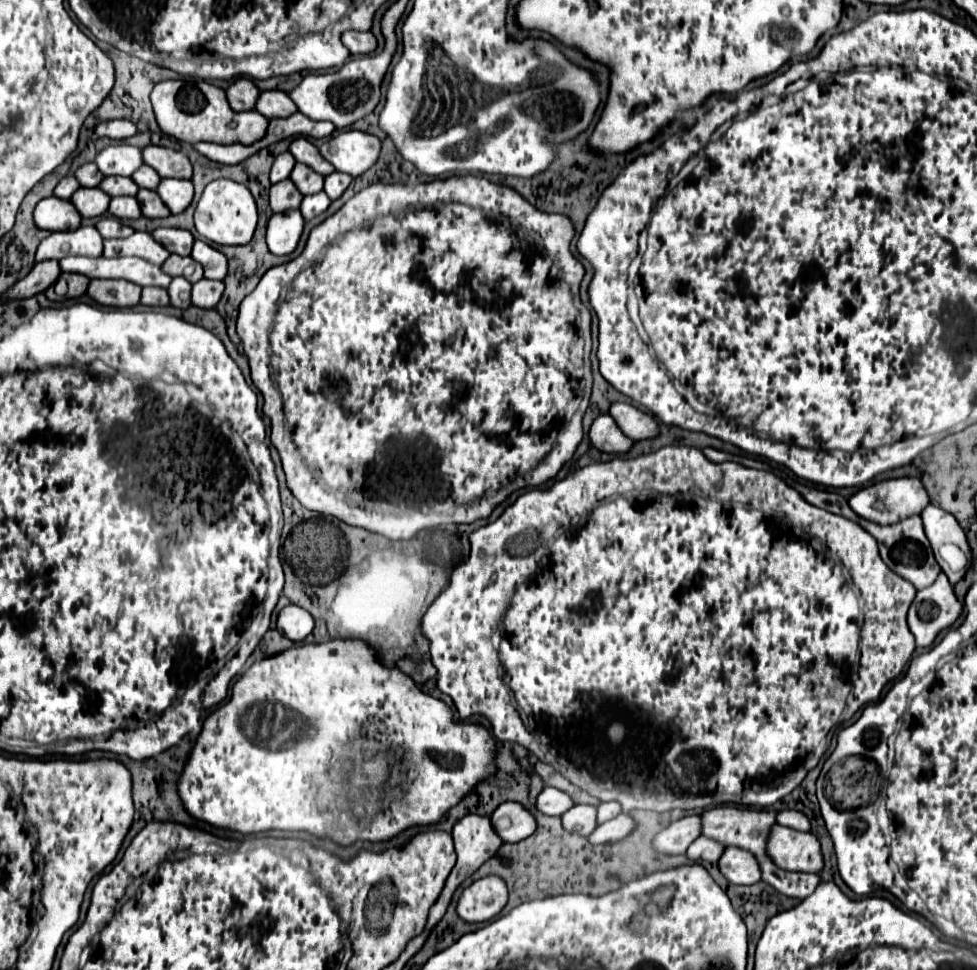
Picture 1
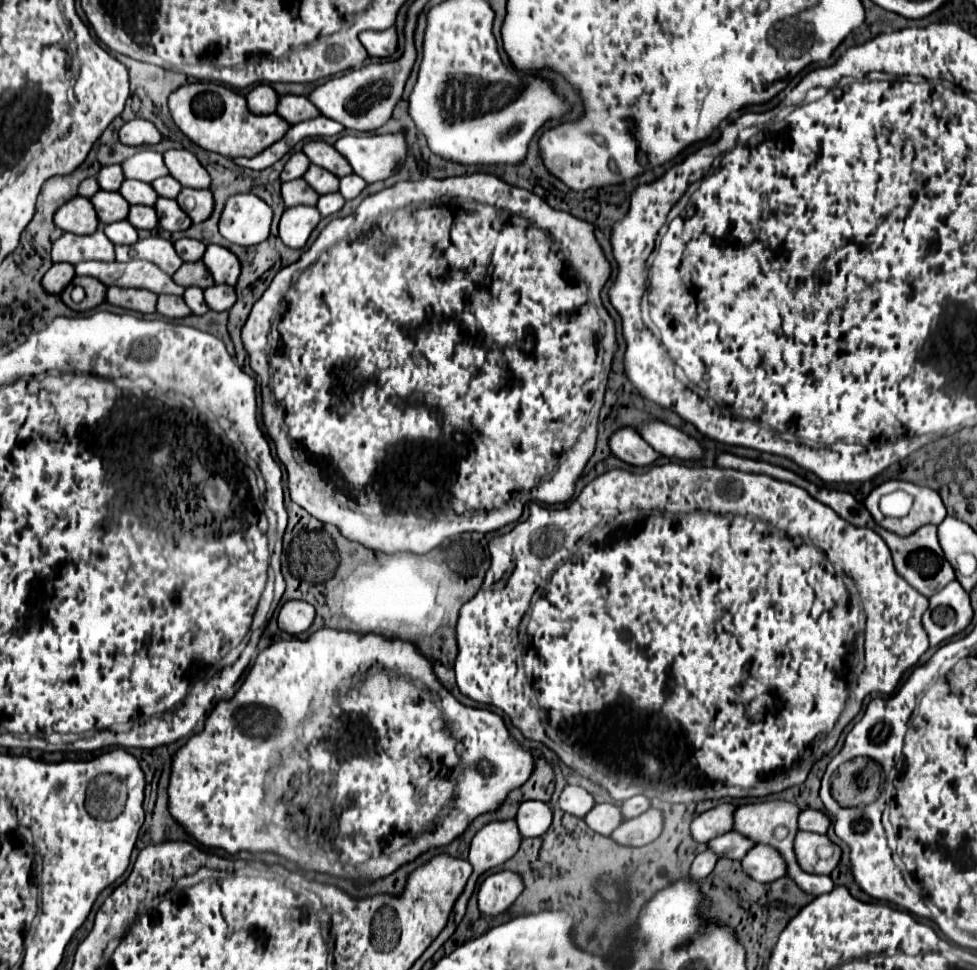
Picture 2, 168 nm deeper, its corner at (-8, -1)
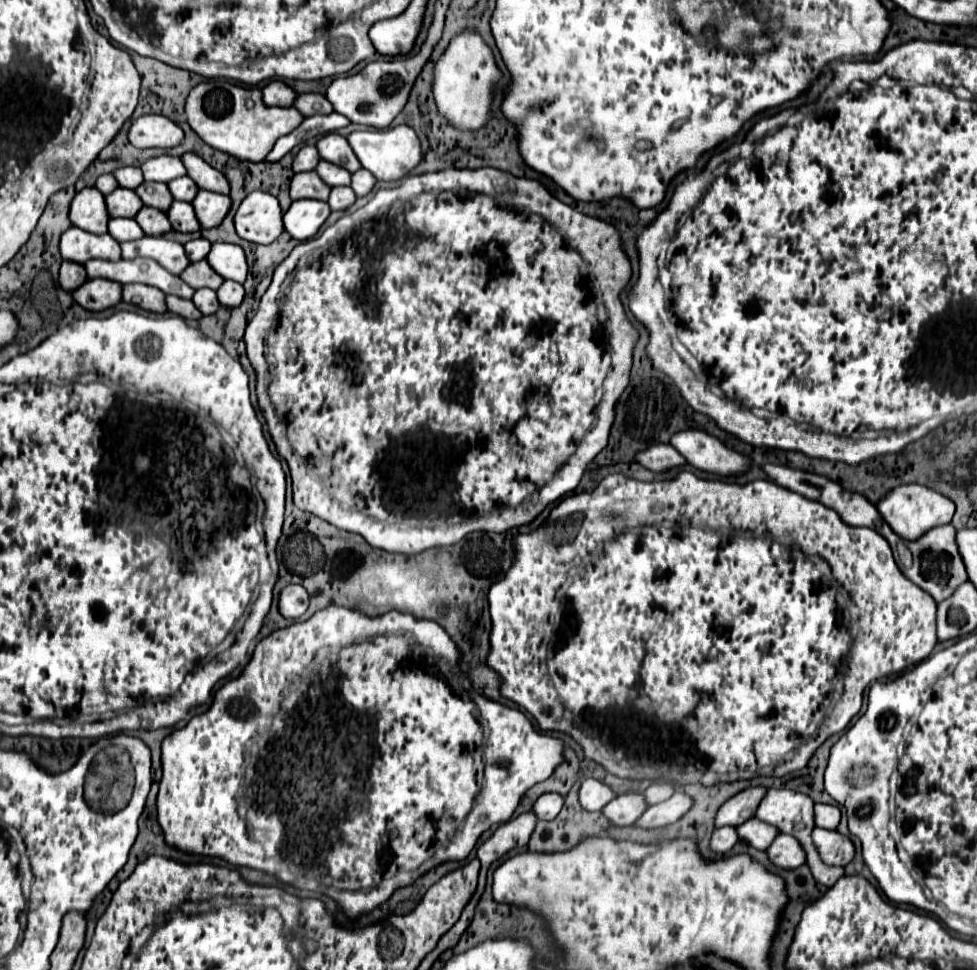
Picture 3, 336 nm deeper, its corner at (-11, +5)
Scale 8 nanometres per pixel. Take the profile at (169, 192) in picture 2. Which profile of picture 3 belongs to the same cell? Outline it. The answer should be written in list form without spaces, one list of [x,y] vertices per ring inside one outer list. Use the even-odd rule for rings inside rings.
[[[182,176],[182,178],[172,180],[168,184],[168,188],[170,188],[172,196],[176,200],[182,200],[182,202],[192,202],[192,198],[196,198],[196,194],[198,194],[196,182],[192,182],[192,178],[188,178],[188,176]]]

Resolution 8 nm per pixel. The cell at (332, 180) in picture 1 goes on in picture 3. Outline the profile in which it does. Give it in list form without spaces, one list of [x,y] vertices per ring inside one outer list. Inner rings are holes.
[[[360,168],[358,172],[352,174],[352,190],[356,192],[356,196],[366,196],[374,188],[376,182],[378,180],[364,168]]]

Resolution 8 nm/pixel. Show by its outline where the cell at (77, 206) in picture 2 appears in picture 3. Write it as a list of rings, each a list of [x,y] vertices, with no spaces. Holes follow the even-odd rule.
[[[84,188],[80,190],[70,206],[70,220],[74,226],[94,232],[94,234],[104,234],[108,232],[108,210],[104,202],[104,194],[96,188]]]

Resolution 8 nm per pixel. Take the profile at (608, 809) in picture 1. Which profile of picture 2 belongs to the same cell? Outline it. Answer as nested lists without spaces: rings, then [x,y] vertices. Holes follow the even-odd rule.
[[[633,796],[621,804],[621,814],[625,820],[629,820],[629,818],[635,818],[649,808],[651,808],[651,800],[647,800],[645,796]]]

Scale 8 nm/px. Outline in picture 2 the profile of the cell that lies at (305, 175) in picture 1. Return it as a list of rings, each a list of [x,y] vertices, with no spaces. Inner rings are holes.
[[[315,164],[309,166],[309,170],[305,172],[303,180],[315,188],[317,194],[329,194],[329,192],[337,192],[339,190],[339,178],[335,174],[329,174],[325,168],[319,168]]]

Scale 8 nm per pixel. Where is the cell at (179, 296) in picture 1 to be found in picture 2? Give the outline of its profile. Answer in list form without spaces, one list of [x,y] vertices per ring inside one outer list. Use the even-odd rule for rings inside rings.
[[[189,286],[185,290],[185,294],[183,294],[183,300],[191,308],[193,314],[205,314],[209,310],[207,304],[205,304],[205,300],[203,300],[203,290],[197,288],[197,286]]]

